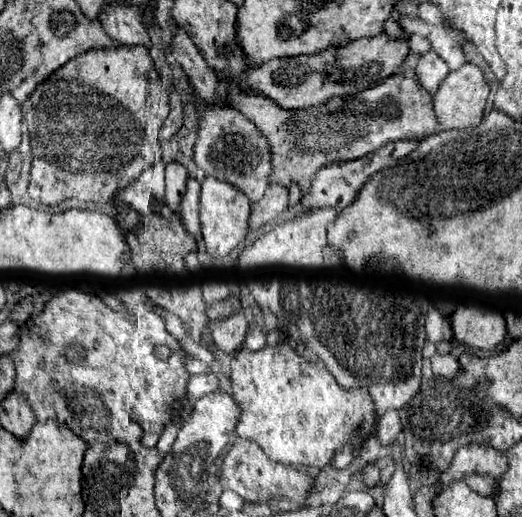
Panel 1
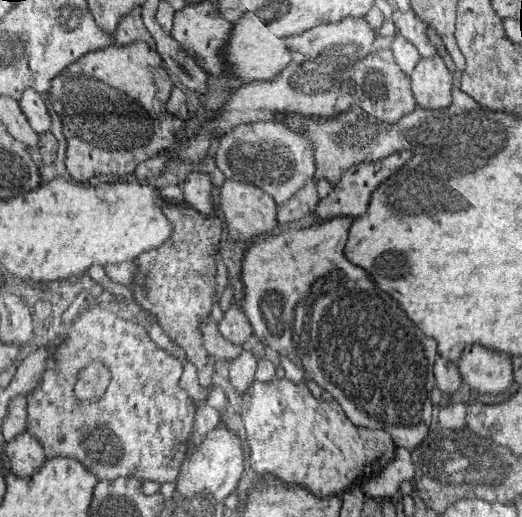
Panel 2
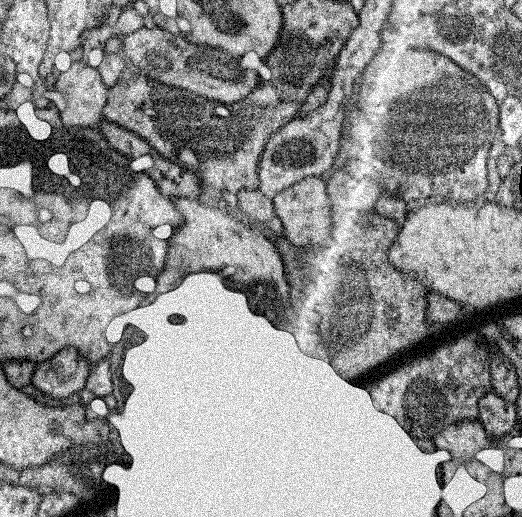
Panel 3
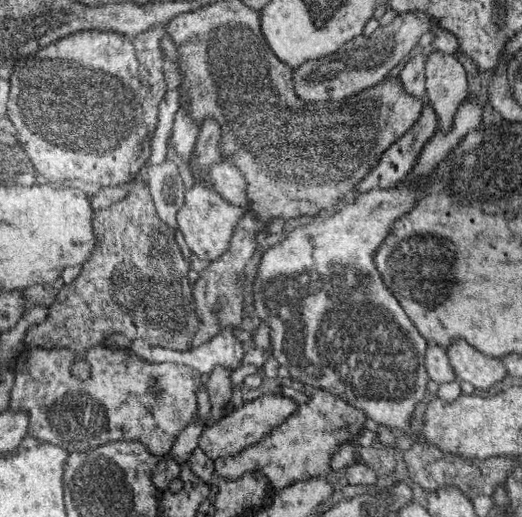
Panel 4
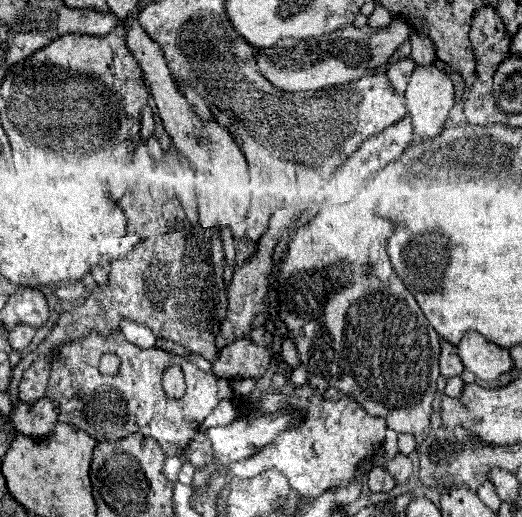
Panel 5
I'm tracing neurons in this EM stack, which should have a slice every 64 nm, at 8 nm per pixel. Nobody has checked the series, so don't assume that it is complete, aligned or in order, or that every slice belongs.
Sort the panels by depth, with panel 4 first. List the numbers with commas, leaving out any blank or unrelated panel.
4, 5, 3, 1, 2

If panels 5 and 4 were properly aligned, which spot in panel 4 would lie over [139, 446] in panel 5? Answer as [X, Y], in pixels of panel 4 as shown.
[119, 455]

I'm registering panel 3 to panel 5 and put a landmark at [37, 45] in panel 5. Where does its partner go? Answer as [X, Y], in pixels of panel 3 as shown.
[456, 56]

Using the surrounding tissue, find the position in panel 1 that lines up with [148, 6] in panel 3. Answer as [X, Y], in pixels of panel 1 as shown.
[388, 7]

